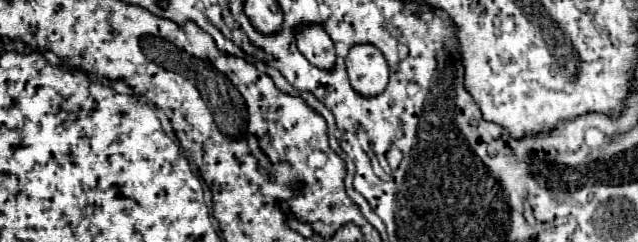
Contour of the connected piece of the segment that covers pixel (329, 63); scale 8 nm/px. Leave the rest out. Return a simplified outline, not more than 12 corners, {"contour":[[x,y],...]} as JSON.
{"contour":[[319,23],[295,29],[309,63],[331,69],[335,45]]}

